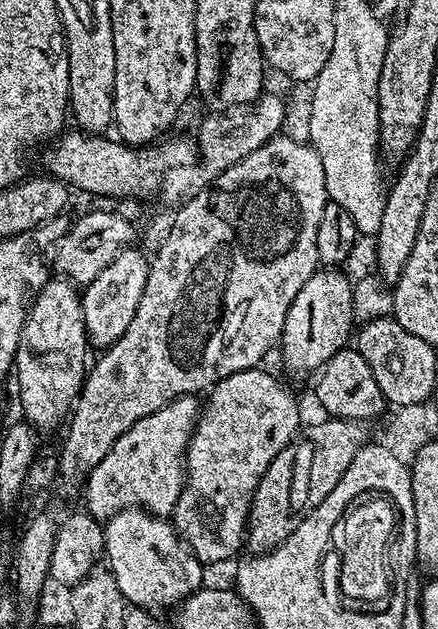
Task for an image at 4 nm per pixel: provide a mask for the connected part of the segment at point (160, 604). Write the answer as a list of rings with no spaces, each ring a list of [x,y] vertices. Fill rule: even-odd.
[[[127,508],[111,516],[103,529],[103,559],[129,605],[175,609],[205,583],[205,565],[184,545],[176,529],[165,517],[153,516],[143,508]]]

